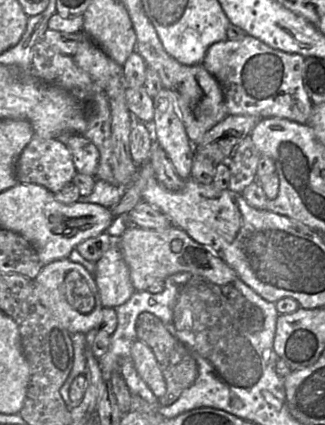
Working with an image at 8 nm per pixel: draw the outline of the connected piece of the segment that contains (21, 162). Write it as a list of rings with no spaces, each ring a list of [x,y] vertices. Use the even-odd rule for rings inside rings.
[[[34,135],[17,160],[17,179],[21,183],[43,186],[51,193],[72,182],[76,174],[66,144]]]

